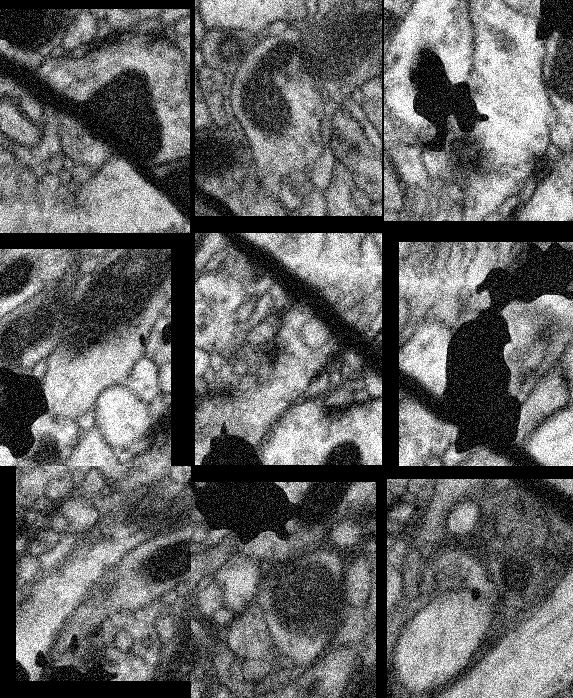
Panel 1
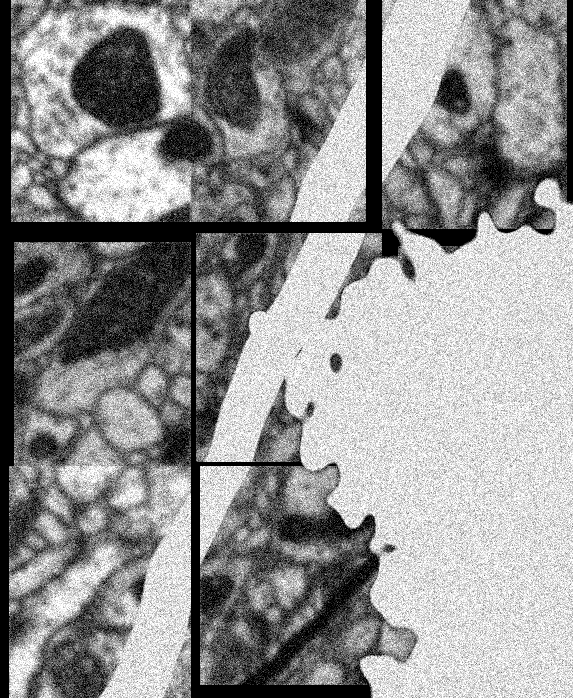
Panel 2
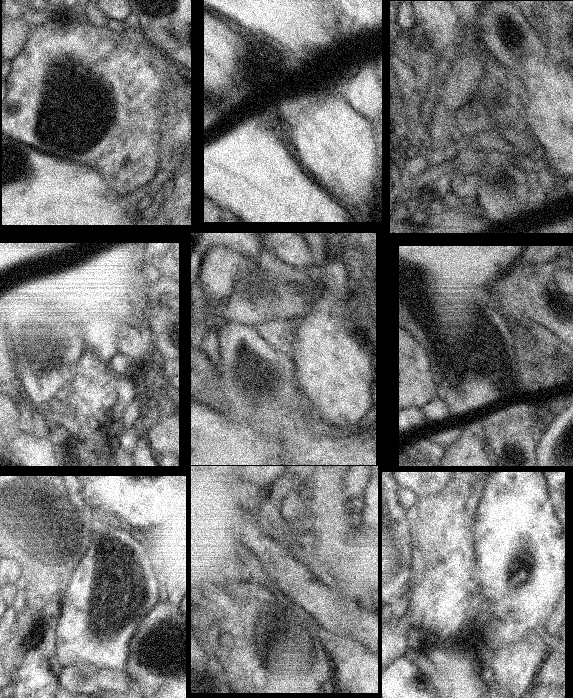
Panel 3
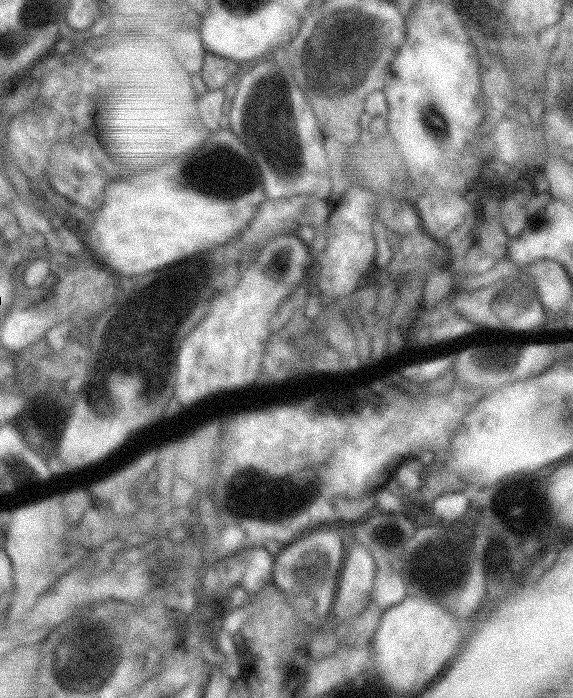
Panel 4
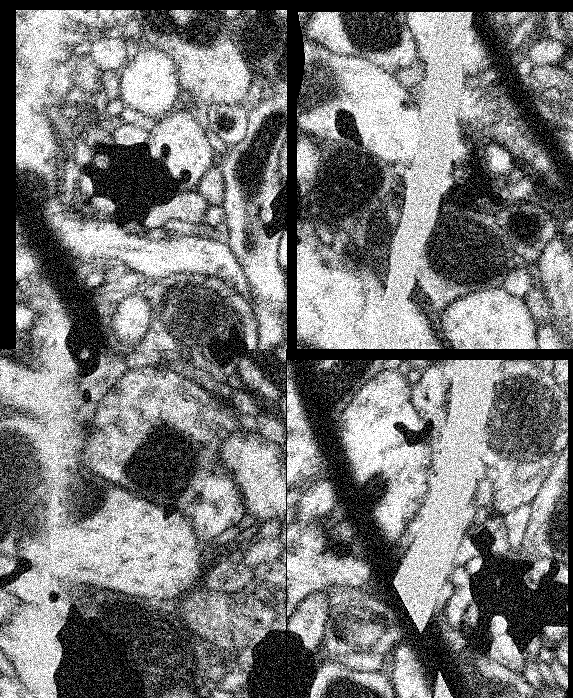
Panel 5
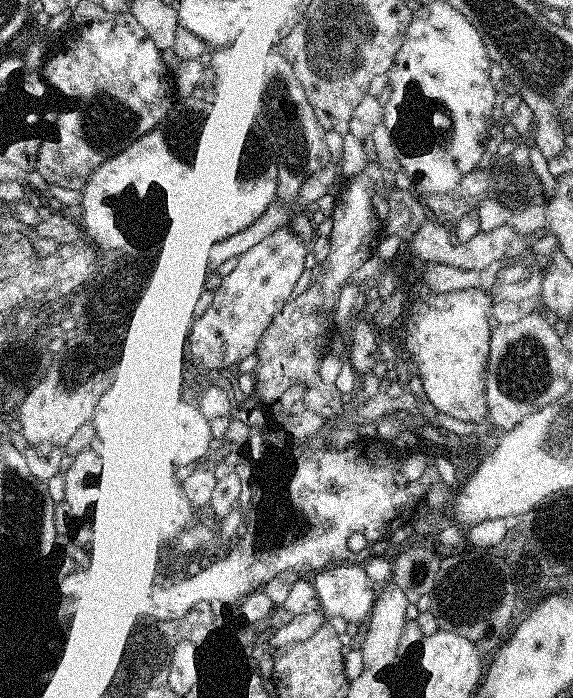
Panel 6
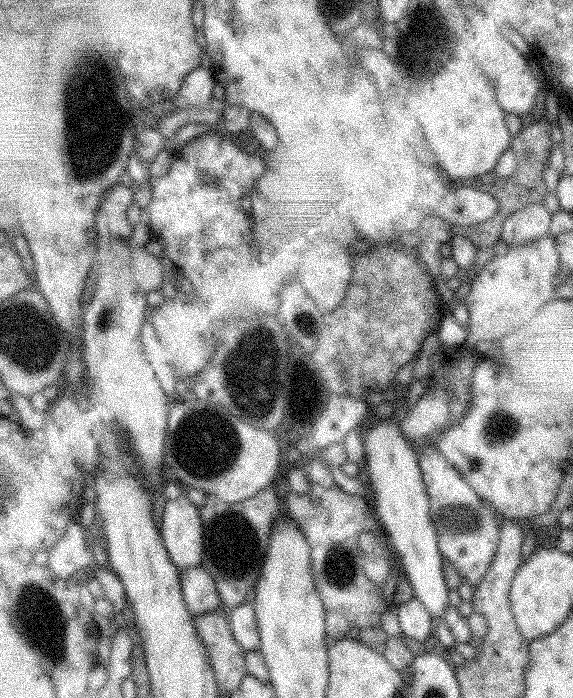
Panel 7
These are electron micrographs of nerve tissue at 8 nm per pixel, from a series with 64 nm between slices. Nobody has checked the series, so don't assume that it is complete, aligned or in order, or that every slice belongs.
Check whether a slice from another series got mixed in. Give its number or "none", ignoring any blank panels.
7

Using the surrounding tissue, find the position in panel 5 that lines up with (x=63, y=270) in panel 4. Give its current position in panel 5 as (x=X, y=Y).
(x=238, y=593)

